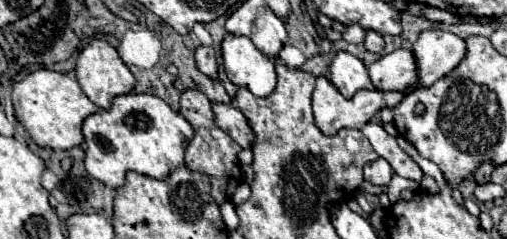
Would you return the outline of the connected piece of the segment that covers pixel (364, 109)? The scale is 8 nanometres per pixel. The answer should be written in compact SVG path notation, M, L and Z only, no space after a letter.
M317 77L317 85L313 91L313 113L315 113L315 123L317 127L325 133L325 135L333 135L343 127L349 129L361 129L365 123L369 123L369 119L381 111L385 105L393 105L397 107L397 103L401 103L401 99L407 95L407 91L369 91L369 89L361 89L357 91L351 99L345 99L337 87L327 79L327 77Z

